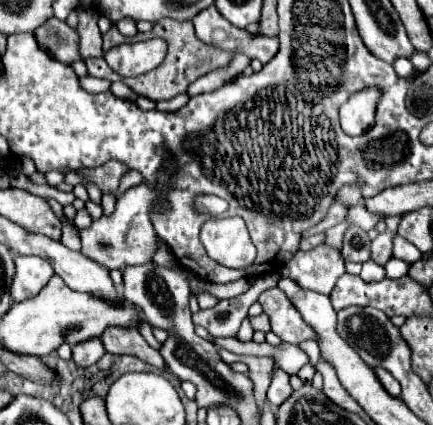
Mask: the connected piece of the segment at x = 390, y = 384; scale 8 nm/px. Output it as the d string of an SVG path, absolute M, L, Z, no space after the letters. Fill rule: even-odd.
M373 368L373 372L375 372L377 380L381 382L381 386L383 386L391 396L401 398L401 386L399 386L399 382L397 382L387 370L383 370L383 368Z

